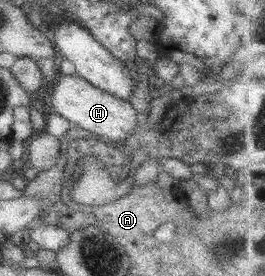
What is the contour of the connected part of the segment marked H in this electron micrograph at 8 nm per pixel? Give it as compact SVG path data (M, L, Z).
M56 74L54 81L50 97L53 112L68 120L72 127L84 129L86 135L97 137L100 140L123 141L140 121L138 114L128 101L112 93L106 93L74 74Z

